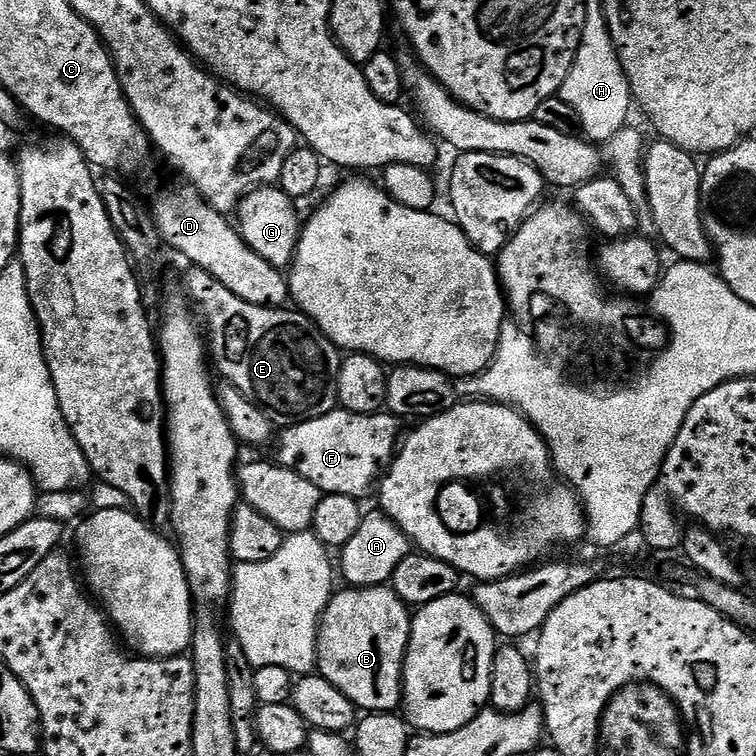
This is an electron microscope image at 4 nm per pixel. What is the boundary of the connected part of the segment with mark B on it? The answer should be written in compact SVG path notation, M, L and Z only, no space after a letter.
M344 586L333 595L320 618L320 633L316 639L316 663L319 675L324 676L357 709L365 713L396 712L402 704L402 677L408 639L412 633L409 605L403 604L391 587L354 588Z

